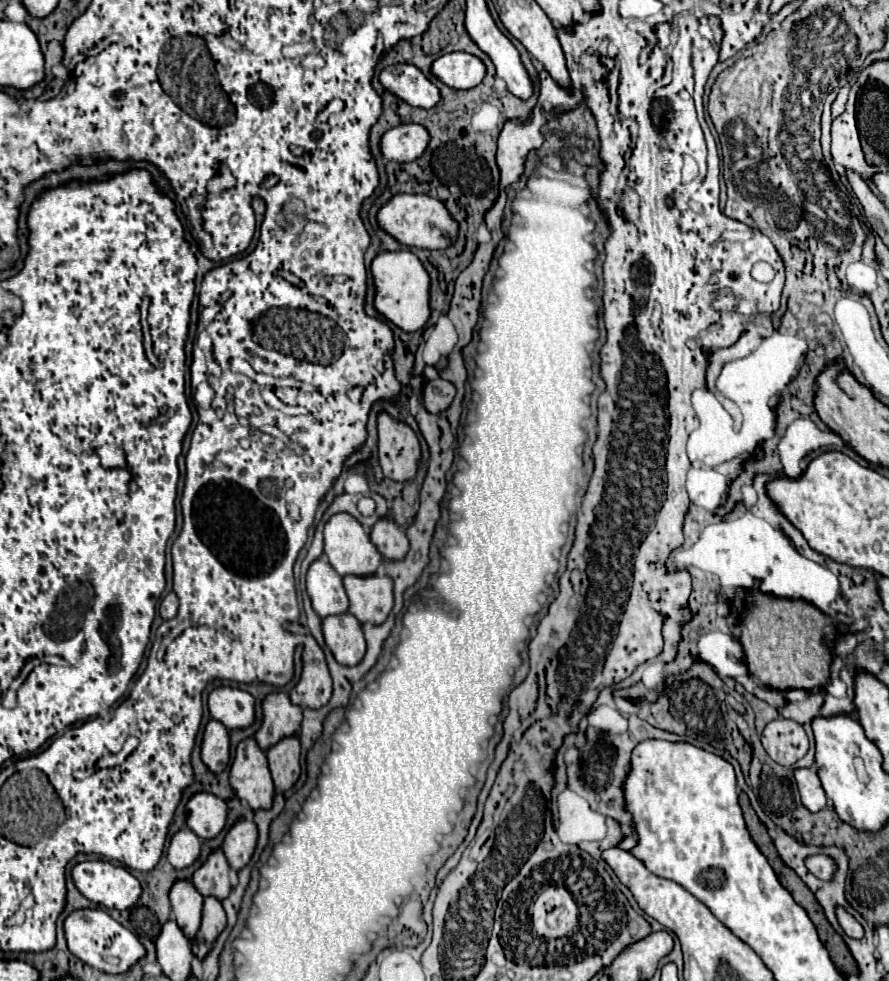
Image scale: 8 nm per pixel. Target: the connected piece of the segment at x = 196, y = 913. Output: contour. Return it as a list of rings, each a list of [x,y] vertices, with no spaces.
[[[176,882],[170,890],[170,902],[176,924],[182,928],[186,938],[196,938],[202,920],[202,902],[204,898],[192,888],[190,882]]]

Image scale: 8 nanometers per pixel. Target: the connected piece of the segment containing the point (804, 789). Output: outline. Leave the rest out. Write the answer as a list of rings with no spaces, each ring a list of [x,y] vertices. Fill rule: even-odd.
[[[800,768],[794,772],[794,778],[798,782],[798,790],[800,790],[800,798],[802,804],[810,810],[810,812],[820,812],[828,806],[826,802],[826,794],[822,790],[822,784],[818,780],[818,774],[814,770],[806,770]]]

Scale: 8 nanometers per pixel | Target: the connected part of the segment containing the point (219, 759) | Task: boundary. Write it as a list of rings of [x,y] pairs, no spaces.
[[[210,720],[204,732],[202,742],[202,760],[214,772],[220,774],[230,762],[230,736],[224,724],[218,720]]]

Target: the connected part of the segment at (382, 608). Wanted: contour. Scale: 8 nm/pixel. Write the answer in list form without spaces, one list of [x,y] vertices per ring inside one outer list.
[[[346,576],[344,578],[344,588],[350,600],[350,614],[358,618],[360,624],[382,624],[394,604],[392,598],[392,580],[388,576],[368,576],[368,580],[360,580],[360,576]]]

